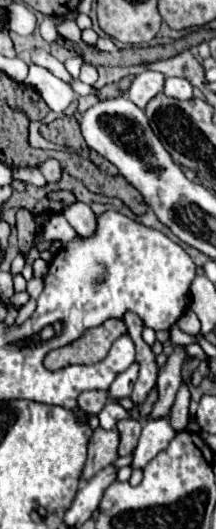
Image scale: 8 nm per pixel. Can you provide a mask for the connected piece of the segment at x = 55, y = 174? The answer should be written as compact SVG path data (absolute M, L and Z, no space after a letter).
M48 159L48 161L42 163L38 169L44 173L46 181L50 181L50 183L58 181L58 179L60 179L60 173L62 173L62 169L60 169L60 165L58 165L56 159Z

